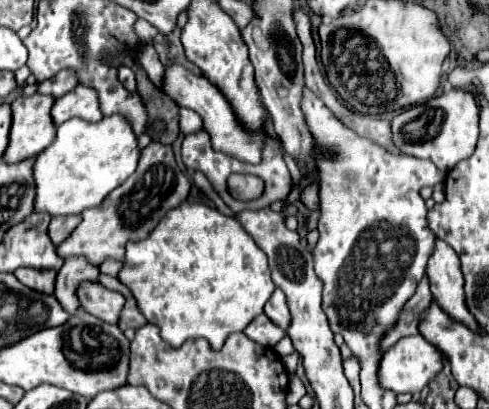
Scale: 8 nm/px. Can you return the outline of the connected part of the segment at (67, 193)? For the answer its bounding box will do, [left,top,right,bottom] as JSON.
[33,116,139,216]

